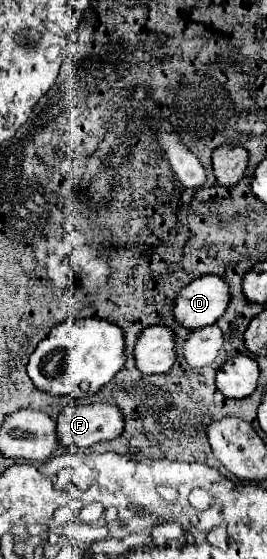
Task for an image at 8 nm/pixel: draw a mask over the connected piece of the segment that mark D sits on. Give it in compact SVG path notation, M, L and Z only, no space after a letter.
M204 275L176 293L174 321L186 329L214 325L230 301L228 285L216 275Z

